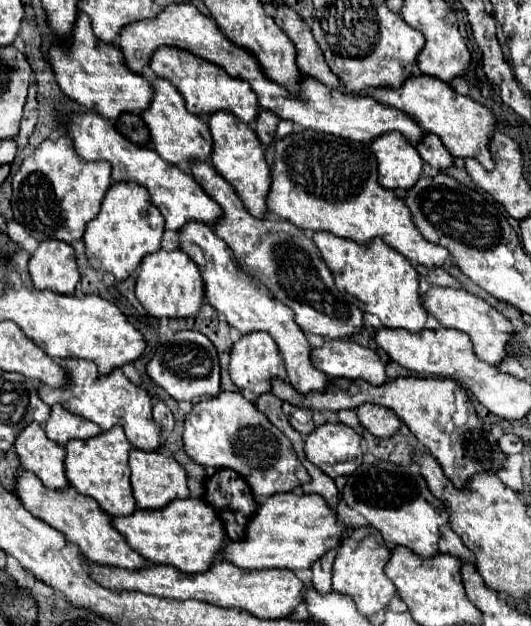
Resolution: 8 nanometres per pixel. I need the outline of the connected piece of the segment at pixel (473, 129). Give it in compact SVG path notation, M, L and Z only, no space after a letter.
M419 75L419 77L405 79L405 83L397 89L383 87L381 91L363 91L363 95L379 99L379 103L387 107L395 107L405 115L409 115L411 119L415 119L415 123L423 131L437 135L453 157L461 157L461 159L475 157L477 161L483 163L485 169L489 171L493 169L493 159L487 149L487 143L495 127L495 117L483 105L475 103L465 95L455 93L445 81L433 79L429 75Z

